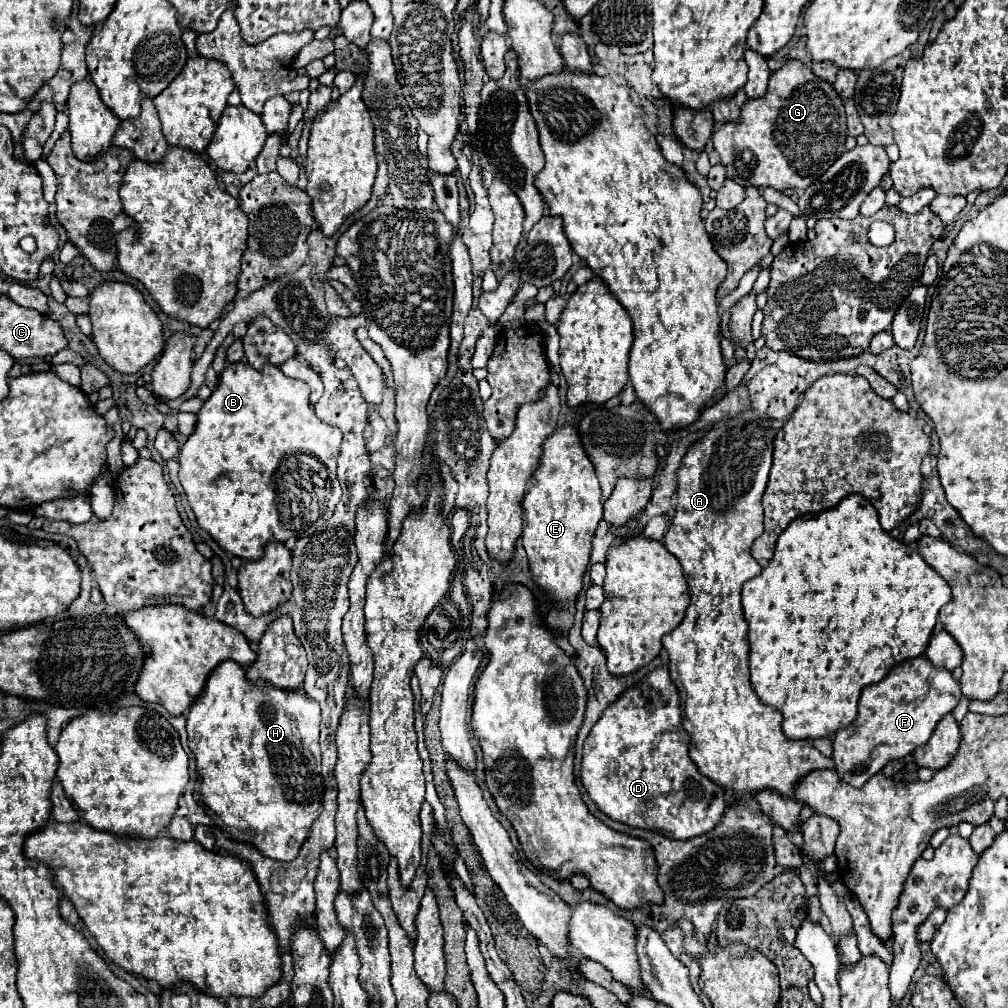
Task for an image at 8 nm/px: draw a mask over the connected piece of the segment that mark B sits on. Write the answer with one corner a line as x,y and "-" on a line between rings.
236,362
236,364
228,364
224,368
224,372
218,376
218,384
216,390
212,392
212,396
202,404
202,408
196,414
196,426
194,432
188,436
188,440
180,446
180,454
178,454
178,464
180,464
180,484
188,496
190,508
196,514
198,524
220,544
220,548
232,552
234,556
246,558
246,560
258,560
264,554
264,544
268,540
276,540
276,542
286,542
288,538
300,538
304,534
310,534
316,530
316,526
324,520
328,520
340,500
340,484
336,478
336,456
338,456
338,448
340,448
340,440
342,440
342,432
338,428
332,428
324,422
320,422
314,414
314,410
310,408
308,402
310,396
310,388
294,378
288,378
280,372
278,366
268,364
262,372
256,372
250,364
246,362

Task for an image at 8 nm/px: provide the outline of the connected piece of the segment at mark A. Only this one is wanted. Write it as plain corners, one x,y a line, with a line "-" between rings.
750,410
736,418
722,422
720,428
710,430
700,442
696,442
682,460
678,470
678,504
672,524
664,536
664,546
672,552
682,568
690,590
690,604
684,620
674,632
662,638
662,646
670,656
670,678
676,684
682,702
682,726
690,734
690,758
698,770
716,782
720,788
734,796
756,796
762,790
774,790
782,798
794,798
796,784
808,772
832,770
834,760
822,756
806,740
790,740
784,736
780,722
782,714
770,706
764,706
750,686
748,672
748,624
742,612
742,586
750,578
756,578
762,568
752,558
750,546
762,536
762,494
768,482
772,466
772,440
776,430
772,422

